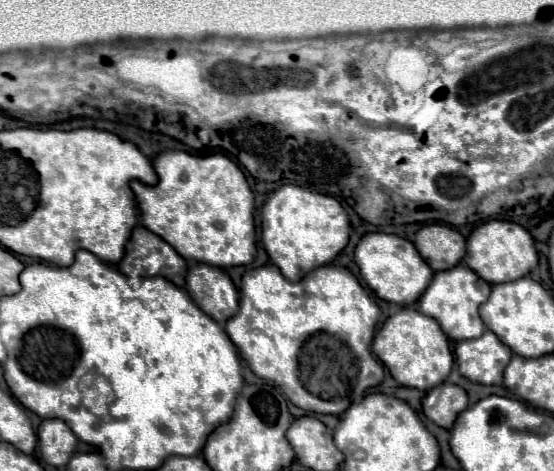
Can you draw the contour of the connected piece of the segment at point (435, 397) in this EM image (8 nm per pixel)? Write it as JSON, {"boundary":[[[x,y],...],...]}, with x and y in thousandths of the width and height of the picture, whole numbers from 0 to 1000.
{"boundary":[[[801,811],[791,824],[776,828],[762,849],[762,875],[783,900],[812,913],[830,875],[845,866],[845,837],[838,824]]]}

